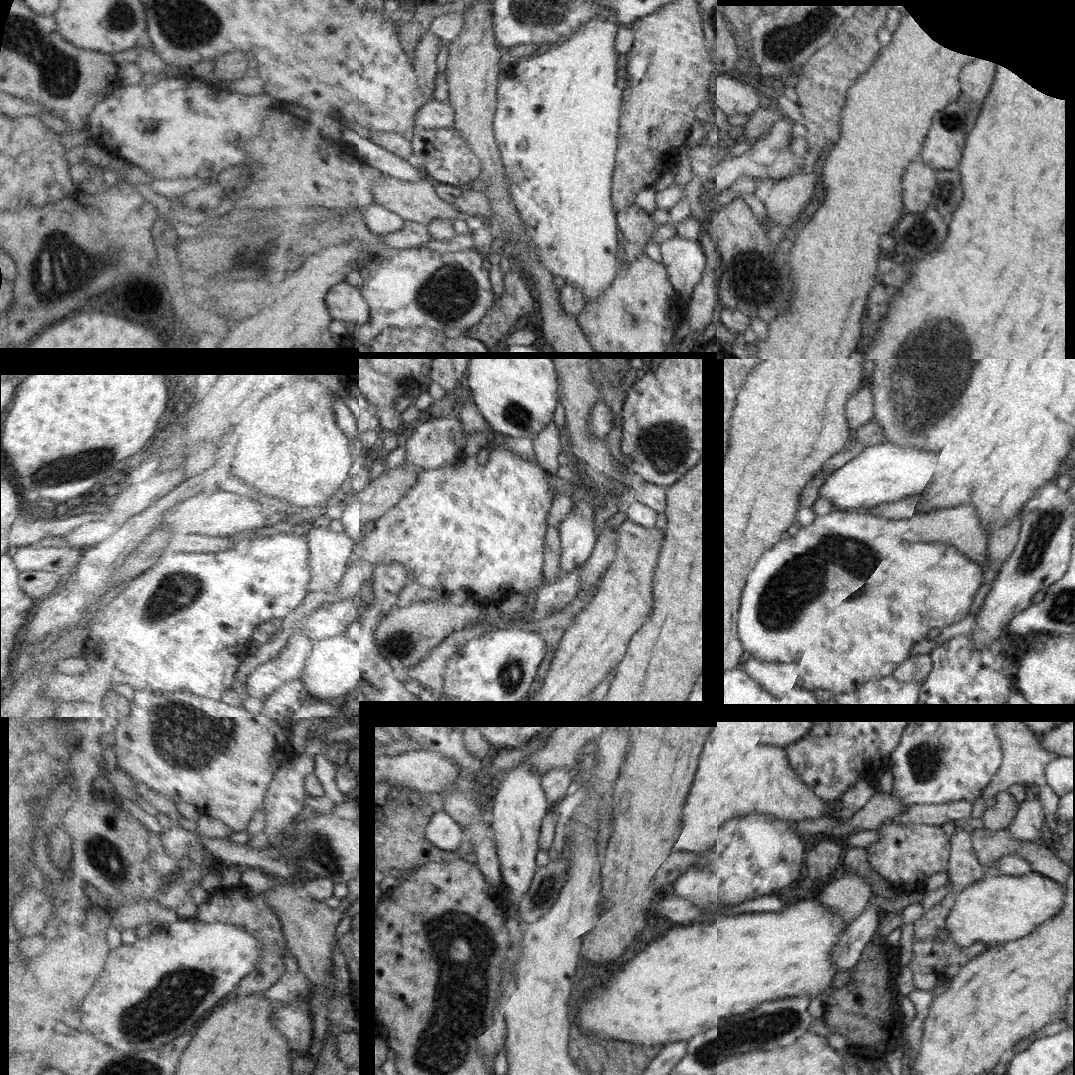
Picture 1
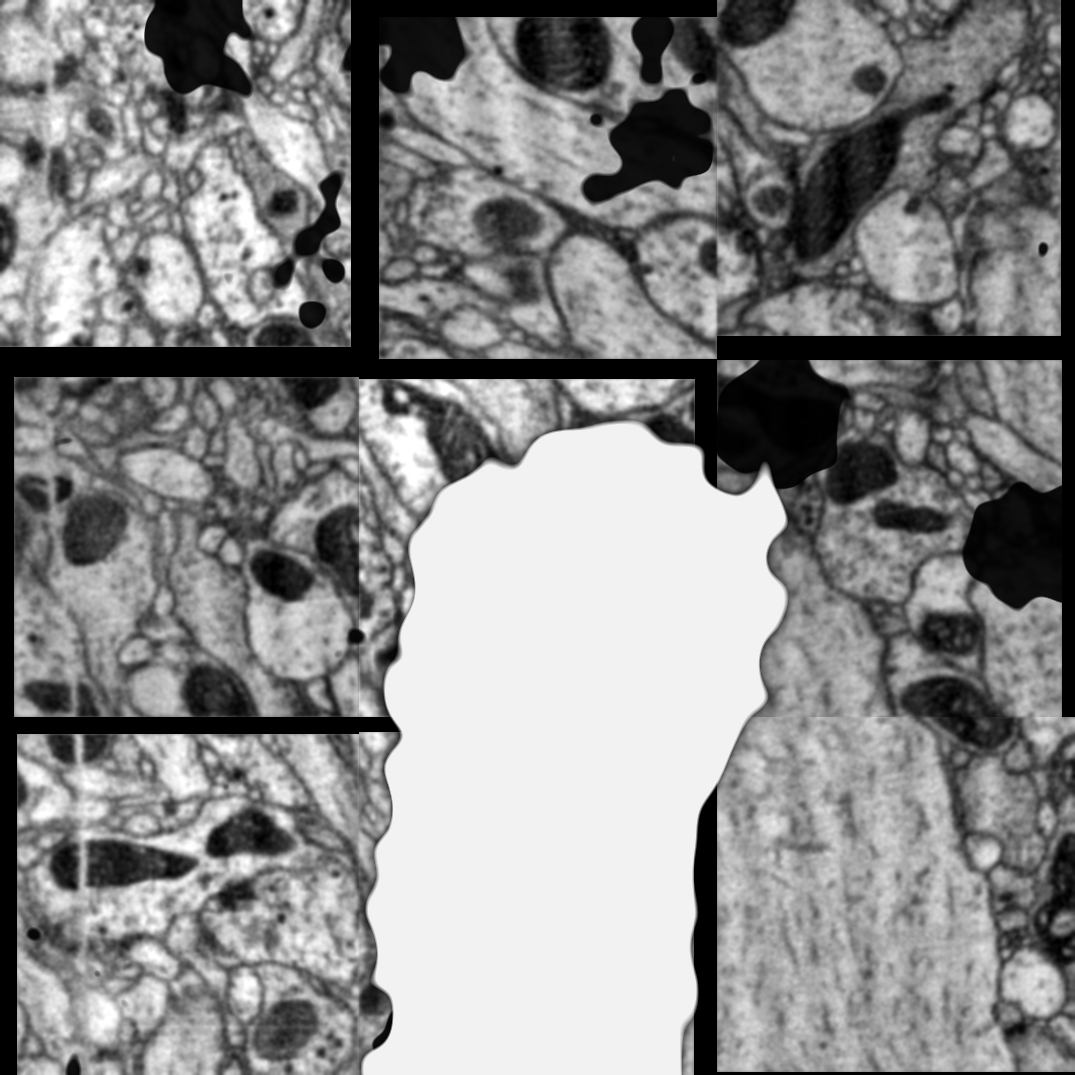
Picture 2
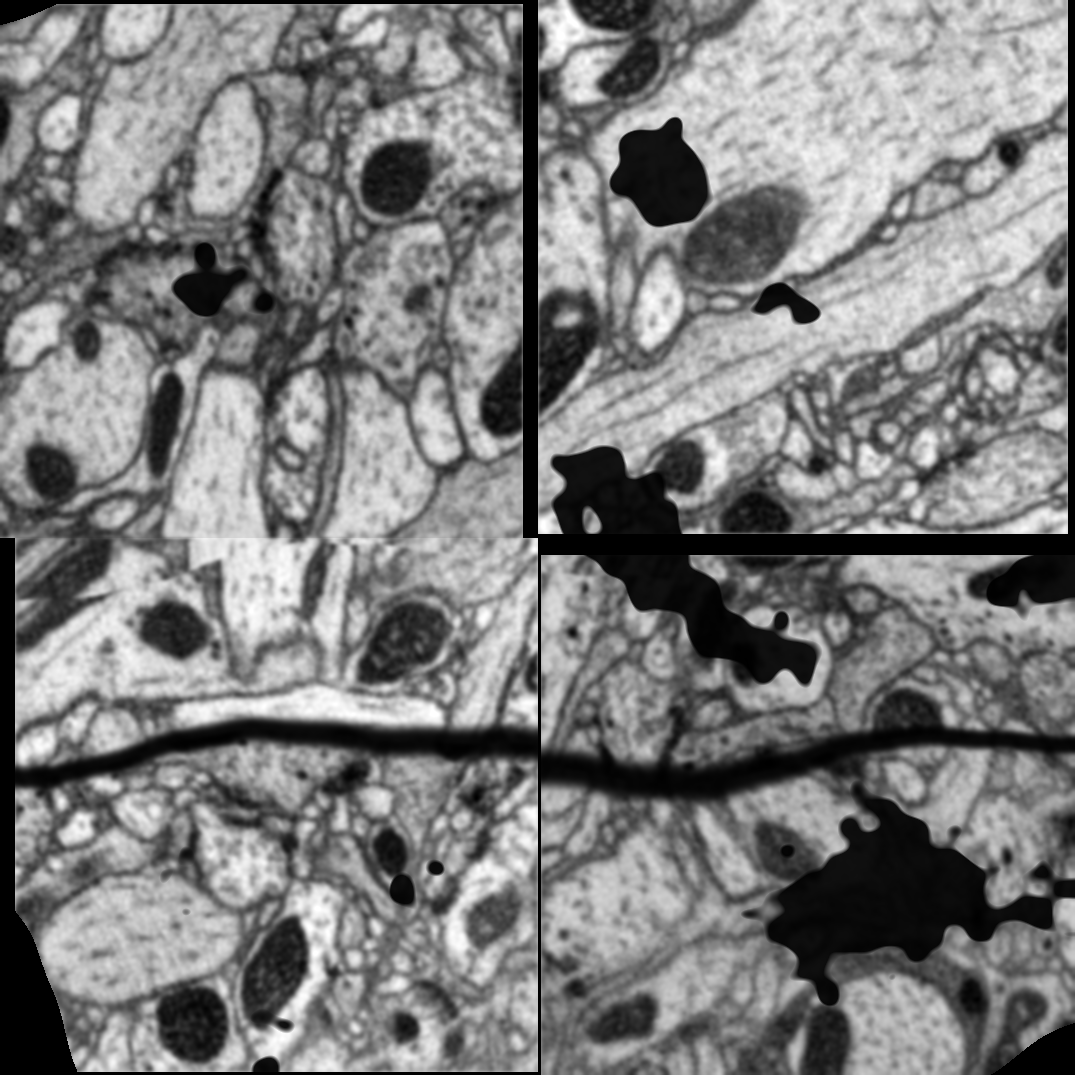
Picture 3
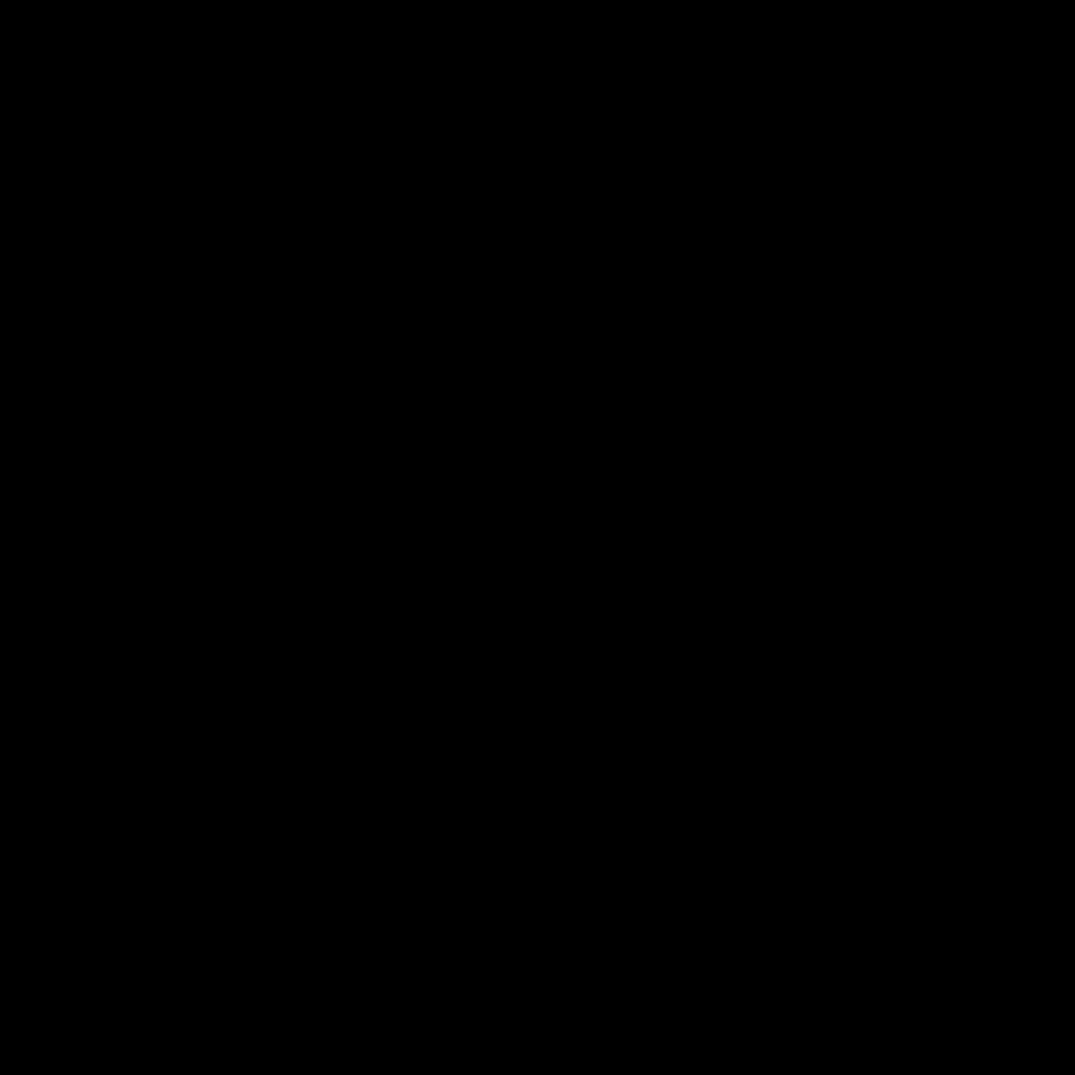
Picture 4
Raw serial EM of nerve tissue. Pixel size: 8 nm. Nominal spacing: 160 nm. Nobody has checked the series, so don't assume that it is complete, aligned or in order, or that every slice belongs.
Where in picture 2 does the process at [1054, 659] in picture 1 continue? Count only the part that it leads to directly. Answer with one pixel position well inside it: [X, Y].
[912, 434]

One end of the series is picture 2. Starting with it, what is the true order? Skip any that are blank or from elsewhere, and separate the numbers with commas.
2, 3, 1

